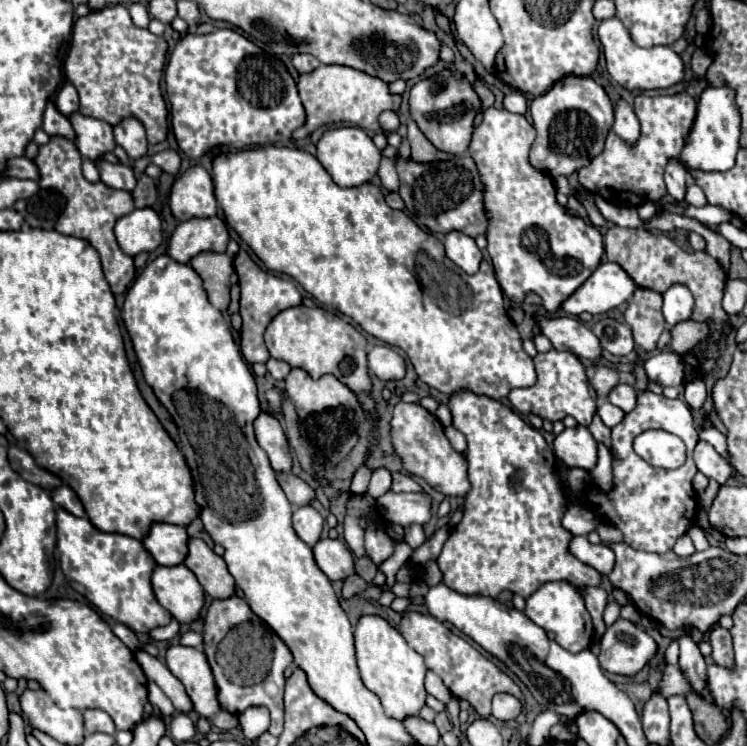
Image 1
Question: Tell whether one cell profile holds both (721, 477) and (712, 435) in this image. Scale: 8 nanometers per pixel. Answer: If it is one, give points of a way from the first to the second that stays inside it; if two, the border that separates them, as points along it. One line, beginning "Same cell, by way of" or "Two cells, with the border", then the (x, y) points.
Two cells, with the border (699, 440), (707, 441), (707, 443), (710, 443), (715, 448), (717, 453), (719, 453), (719, 455), (721, 455), (727, 462), (730, 463)

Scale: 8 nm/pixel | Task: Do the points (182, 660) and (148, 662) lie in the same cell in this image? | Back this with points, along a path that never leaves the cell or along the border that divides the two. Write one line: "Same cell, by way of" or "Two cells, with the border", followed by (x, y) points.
Two cells, with the border (165, 663), (168, 669), (184, 685), (188, 697), (192, 700), (193, 709)

